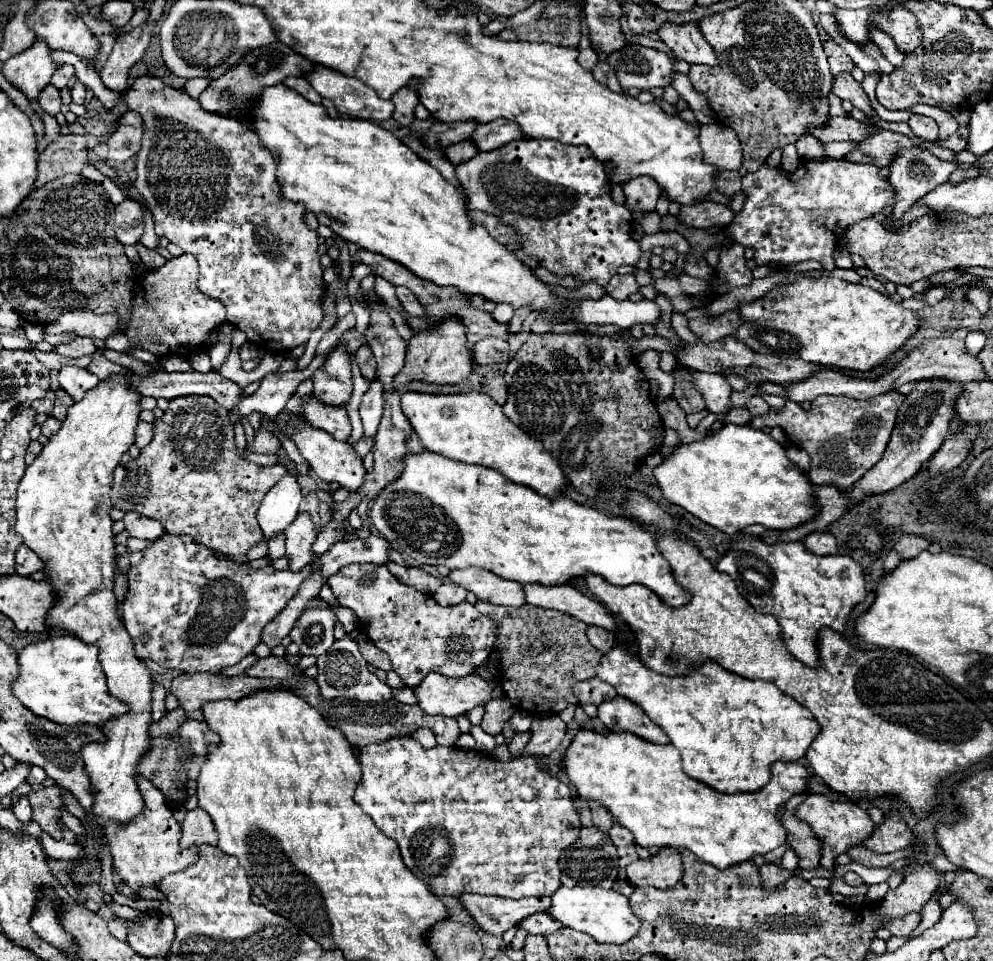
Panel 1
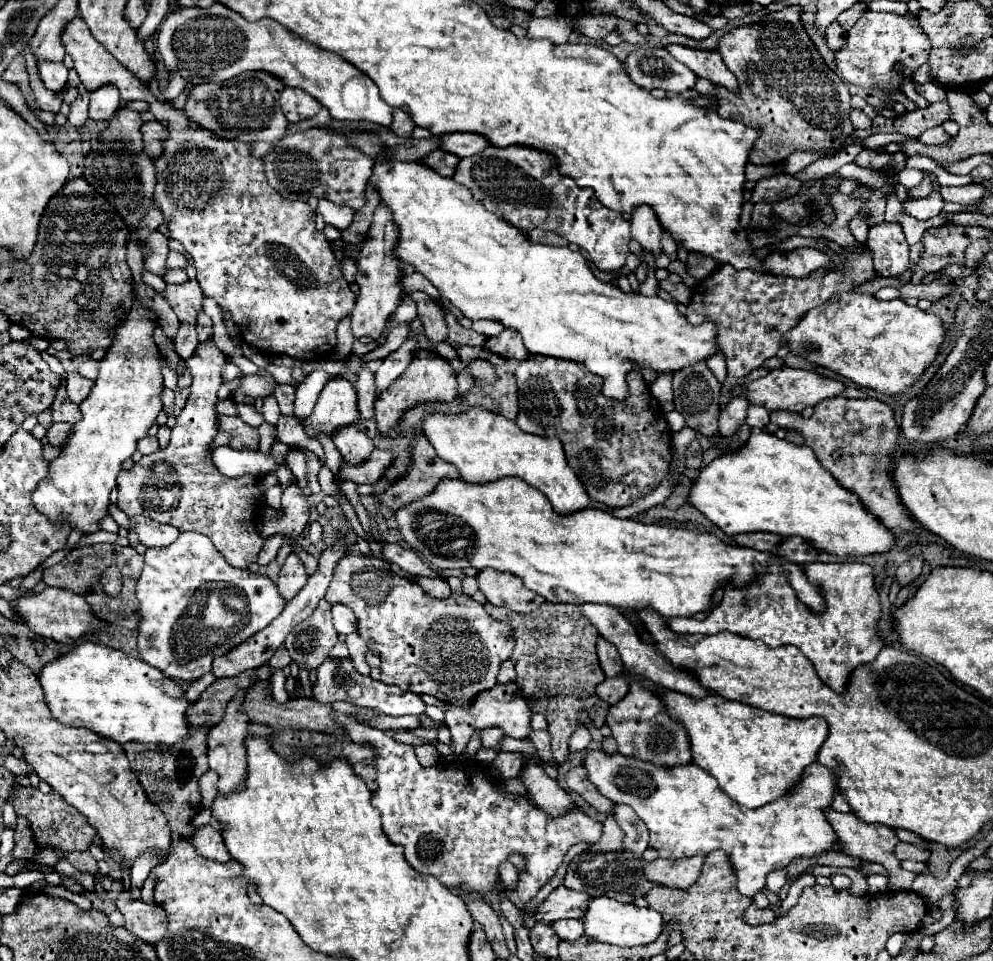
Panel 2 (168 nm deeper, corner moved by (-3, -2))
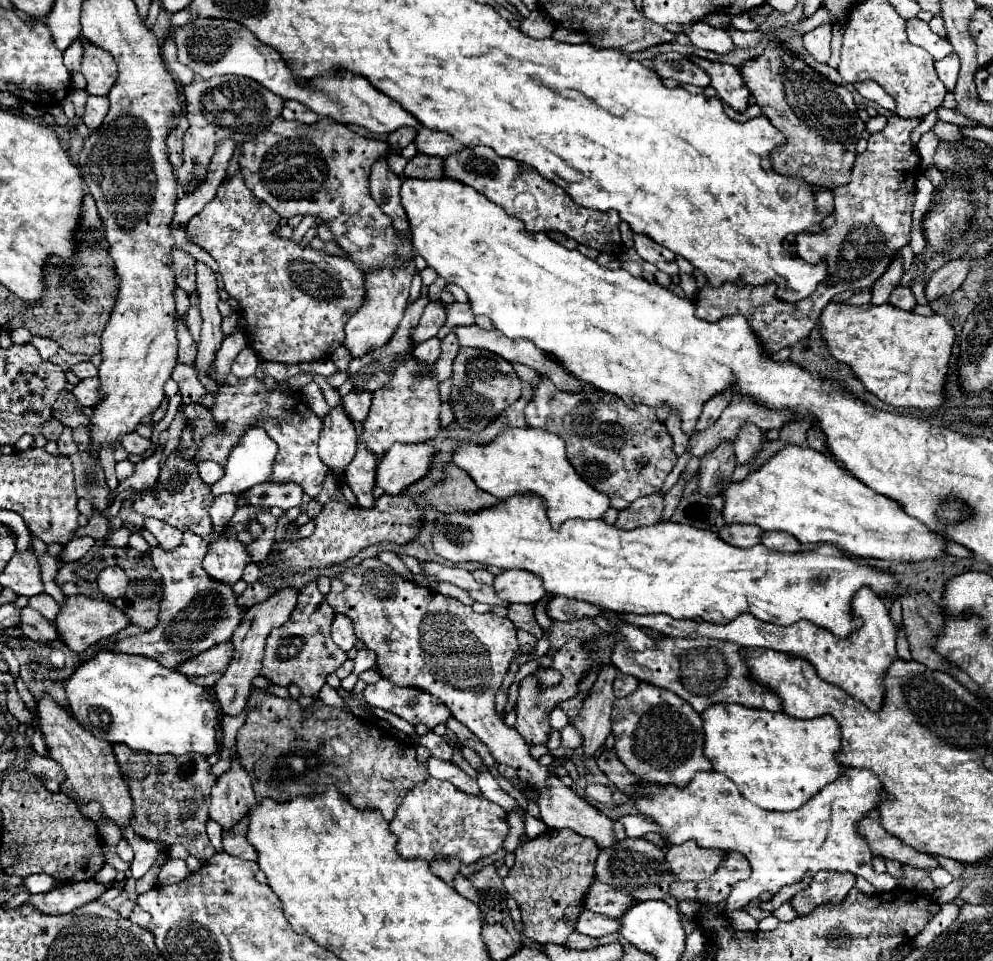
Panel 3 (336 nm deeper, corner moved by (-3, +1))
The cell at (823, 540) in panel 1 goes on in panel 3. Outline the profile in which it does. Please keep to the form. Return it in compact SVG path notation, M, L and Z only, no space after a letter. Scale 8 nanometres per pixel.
M763 532L761 544L777 552L799 552L799 542L795 542L795 538L785 532Z

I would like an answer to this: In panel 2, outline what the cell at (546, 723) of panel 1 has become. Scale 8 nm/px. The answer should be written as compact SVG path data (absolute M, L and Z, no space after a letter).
M541 729L541 731L533 731L531 741L537 749L537 755L543 759L546 765L553 765L553 756L551 752L551 739L549 739L549 729Z

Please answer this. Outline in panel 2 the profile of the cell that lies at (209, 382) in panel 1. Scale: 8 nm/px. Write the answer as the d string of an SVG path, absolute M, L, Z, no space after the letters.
M261 369L255 375L245 375L241 379L241 391L251 399L257 399L257 397L263 399L263 397L271 395L273 393L273 385L275 385L275 379L265 369Z

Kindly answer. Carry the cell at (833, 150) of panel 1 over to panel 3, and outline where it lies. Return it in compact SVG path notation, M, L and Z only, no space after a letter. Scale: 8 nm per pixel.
M938 108L933 109L927 116L925 116L921 120L920 125L915 128L911 135L911 141L913 142L913 144L917 144L921 136L925 132L928 132L931 128L933 128L933 126L939 119L937 115L937 109Z

